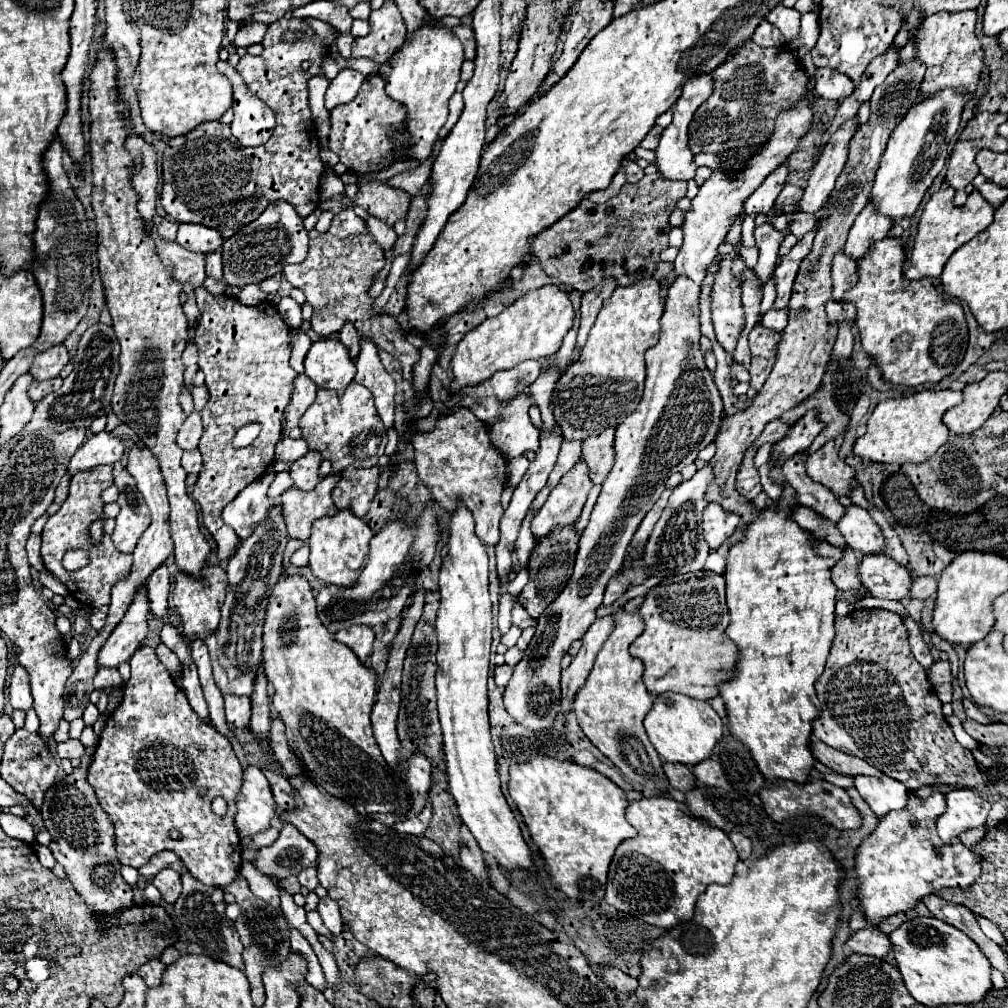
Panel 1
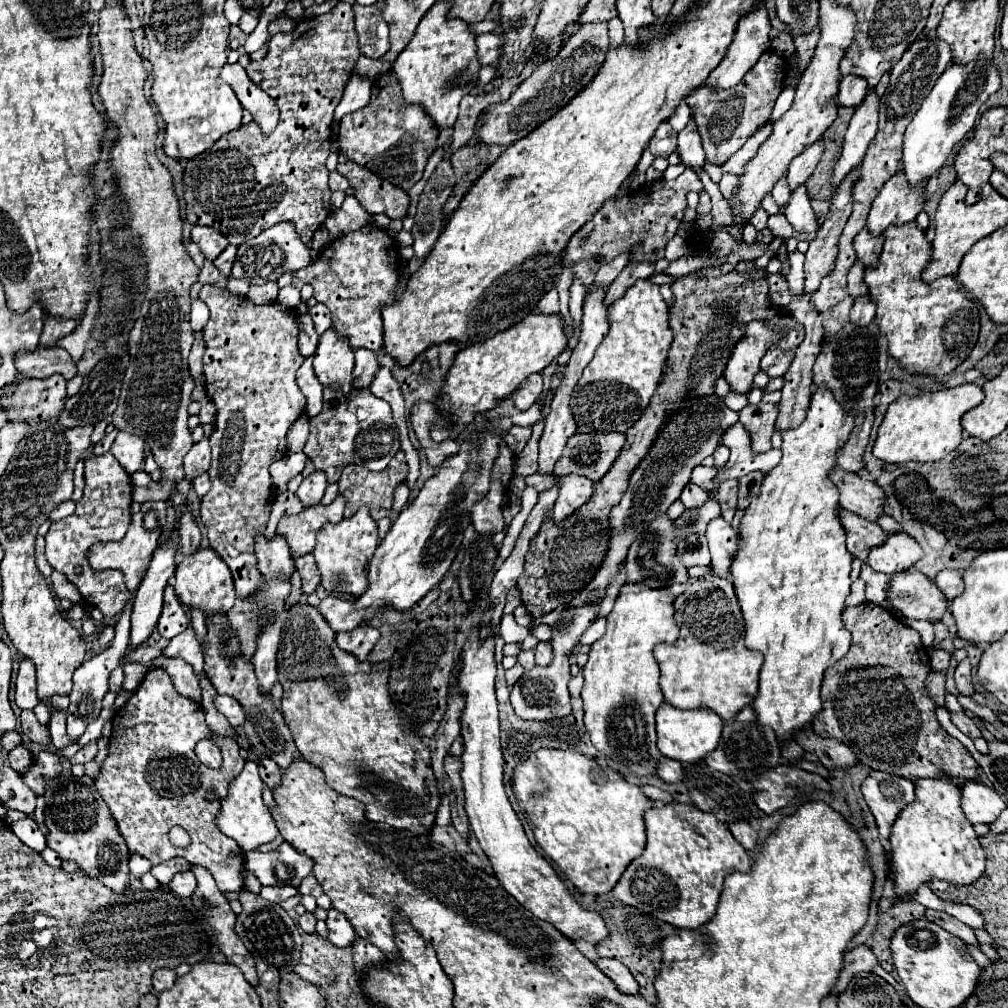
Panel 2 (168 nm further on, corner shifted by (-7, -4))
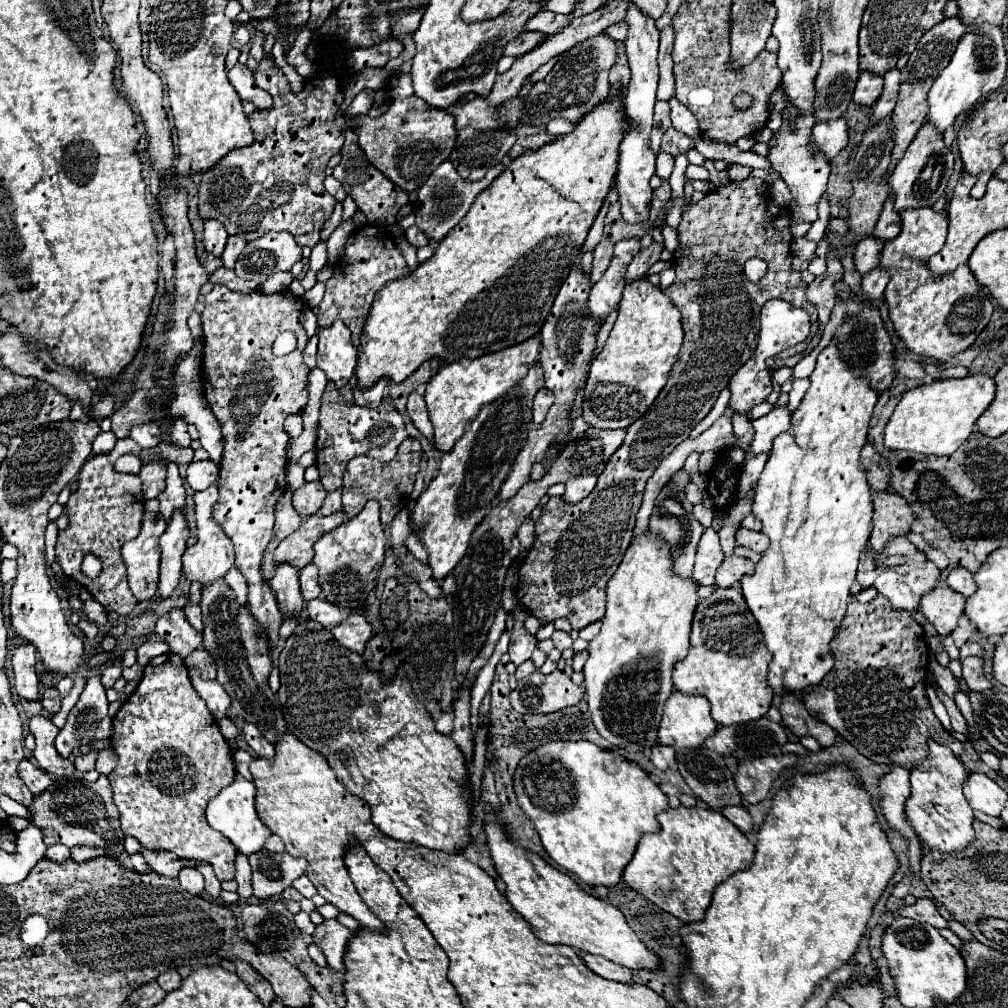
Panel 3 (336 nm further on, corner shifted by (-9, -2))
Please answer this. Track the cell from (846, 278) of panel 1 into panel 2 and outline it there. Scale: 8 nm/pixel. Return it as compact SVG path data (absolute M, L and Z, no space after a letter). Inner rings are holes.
M866 226L854 238L854 248L856 248L858 260L862 260L866 266L874 266L882 246L884 246L884 236L882 234L874 236Z

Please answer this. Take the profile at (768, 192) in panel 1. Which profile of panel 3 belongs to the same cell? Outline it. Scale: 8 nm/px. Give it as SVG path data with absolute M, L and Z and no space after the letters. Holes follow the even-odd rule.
M844 118L816 122L810 136L810 150L832 160L848 142L848 126Z

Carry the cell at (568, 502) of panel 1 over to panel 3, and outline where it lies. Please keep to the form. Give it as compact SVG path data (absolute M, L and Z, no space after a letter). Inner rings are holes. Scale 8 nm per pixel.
M574 476L572 480L566 482L566 492L562 498L568 504L576 504L584 500L594 486L596 486L596 476Z

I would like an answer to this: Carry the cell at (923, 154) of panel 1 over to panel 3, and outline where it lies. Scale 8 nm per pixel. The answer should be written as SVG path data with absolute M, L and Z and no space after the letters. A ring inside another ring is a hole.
M984 24L976 32L966 32L950 64L938 74L928 92L926 124L932 124L932 128L936 128L938 134L944 134L946 128L954 126L960 114L970 112L986 94L998 90L1004 76L1006 76L1006 52L1000 26Z

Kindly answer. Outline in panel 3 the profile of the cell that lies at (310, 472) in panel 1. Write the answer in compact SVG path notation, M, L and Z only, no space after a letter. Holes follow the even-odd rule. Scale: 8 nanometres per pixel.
M316 480L316 482L304 482L304 484L294 492L292 504L294 504L294 508L298 510L298 514L300 514L302 518L306 518L306 516L312 516L312 514L316 514L316 512L320 510L320 506L322 506L326 494L328 494L328 492L324 490L324 486L322 486L318 480Z

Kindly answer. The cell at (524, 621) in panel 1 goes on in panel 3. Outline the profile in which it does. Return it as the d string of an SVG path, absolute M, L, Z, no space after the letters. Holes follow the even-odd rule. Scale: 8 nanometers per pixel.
M554 630L552 642L554 642L554 646L556 646L560 652L566 650L566 648L572 648L572 638L570 638L570 634L568 634L568 632L562 632L562 630Z

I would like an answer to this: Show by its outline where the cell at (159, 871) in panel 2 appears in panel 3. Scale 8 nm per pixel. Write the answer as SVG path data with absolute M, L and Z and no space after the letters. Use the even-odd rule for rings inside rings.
M142 848L142 856L146 858L146 862L150 864L150 868L162 876L168 876L168 878L178 878L178 872L182 868L182 860L172 856L170 852L152 852L152 850L146 850Z

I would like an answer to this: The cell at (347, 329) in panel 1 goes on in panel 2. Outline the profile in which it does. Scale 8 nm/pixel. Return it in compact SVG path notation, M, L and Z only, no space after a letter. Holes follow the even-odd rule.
M356 350L356 364L354 364L354 390L362 390L362 388L370 388L376 372L378 372L380 364L376 360L376 354L370 350Z

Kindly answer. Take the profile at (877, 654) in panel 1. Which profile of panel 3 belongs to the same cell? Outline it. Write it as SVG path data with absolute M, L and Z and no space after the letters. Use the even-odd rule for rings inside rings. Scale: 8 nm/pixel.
M880 594L868 604L850 602L840 624L840 632L832 640L832 652L836 658L834 668L818 686L804 690L804 704L810 716L824 720L848 744L852 744L860 754L876 764L904 766L908 770L918 768L928 756L928 738L948 746L958 758L964 754L962 742L942 728L926 698L926 668L930 664L930 646L922 626L916 624L908 612L896 612L892 604L888 604L888 598Z

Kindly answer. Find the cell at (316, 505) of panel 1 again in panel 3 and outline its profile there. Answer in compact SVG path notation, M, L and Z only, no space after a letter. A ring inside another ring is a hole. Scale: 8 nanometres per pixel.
M334 512L332 516L310 516L304 518L300 528L296 532L292 532L290 536L286 536L276 552L274 552L274 564L282 564L282 562L290 562L296 568L304 568L306 564L312 562L314 558L314 542L328 530L336 528L340 522L344 522L346 516L344 512Z

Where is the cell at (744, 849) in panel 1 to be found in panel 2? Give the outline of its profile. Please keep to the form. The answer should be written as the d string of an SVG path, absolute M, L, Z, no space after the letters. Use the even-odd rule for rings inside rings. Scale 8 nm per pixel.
M734 822L728 826L730 832L734 834L734 838L746 848L746 850L754 850L756 846L756 840L758 840L758 834L756 830L748 824L748 822Z

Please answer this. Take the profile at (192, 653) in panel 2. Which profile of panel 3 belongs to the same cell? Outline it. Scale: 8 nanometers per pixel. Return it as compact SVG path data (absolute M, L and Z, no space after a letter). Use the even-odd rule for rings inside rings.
M186 604L184 606L184 613L186 615L186 618L192 626L198 630L200 633L203 632L204 626L203 626L203 621L202 621L202 613L200 612L200 608L196 606L196 604Z

